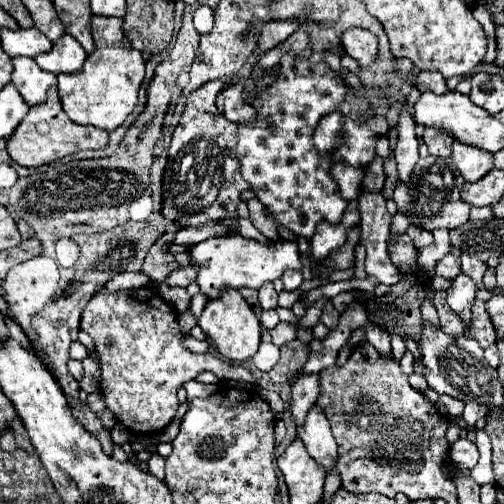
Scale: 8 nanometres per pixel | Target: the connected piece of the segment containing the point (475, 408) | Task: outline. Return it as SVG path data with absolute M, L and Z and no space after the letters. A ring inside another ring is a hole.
M468 401L466 403L466 409L462 413L462 419L468 423L468 425L476 425L478 419L482 419L484 415L488 413L488 407L486 405L480 405L476 401Z

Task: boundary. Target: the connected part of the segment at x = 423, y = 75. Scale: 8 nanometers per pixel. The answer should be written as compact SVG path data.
M420 71L416 77L416 85L414 85L420 93L424 91L432 91L432 93L448 93L446 87L446 79L438 73L438 71Z

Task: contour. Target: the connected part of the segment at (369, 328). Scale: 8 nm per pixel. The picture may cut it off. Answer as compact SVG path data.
M368 323L364 331L366 331L366 341L370 341L382 355L386 355L390 349L390 335L384 329L376 327L374 323Z

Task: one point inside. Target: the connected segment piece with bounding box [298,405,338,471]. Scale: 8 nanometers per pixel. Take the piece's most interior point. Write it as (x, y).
(316, 434)

